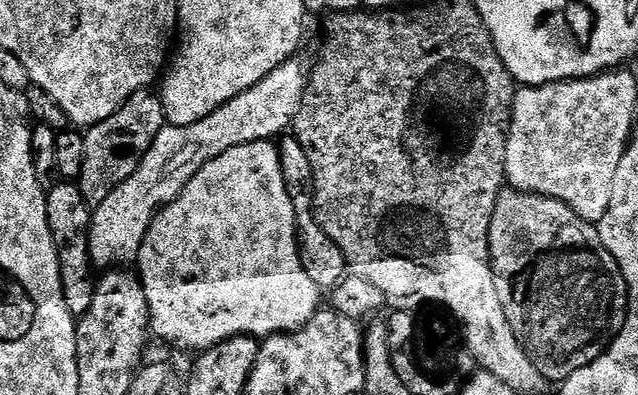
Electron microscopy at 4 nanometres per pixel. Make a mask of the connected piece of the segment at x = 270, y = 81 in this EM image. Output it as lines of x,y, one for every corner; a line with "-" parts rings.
299,58
286,60
277,70
265,74
257,86
249,86
249,90
237,94
237,98
201,118
201,122
193,122
193,126
164,126
145,158
141,158
137,170
133,170
101,206
93,209
89,232
92,265
99,270
110,270
130,265
130,260
131,263
138,261
145,234
155,215
164,204
179,197
205,162
225,154
225,150
233,150
233,146
282,137
295,123
308,75
308,65
303,65

